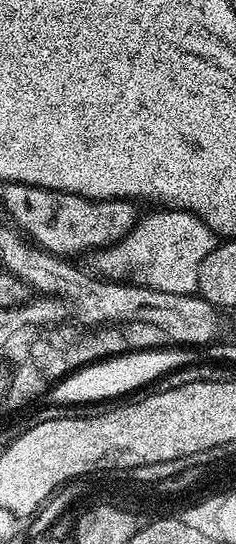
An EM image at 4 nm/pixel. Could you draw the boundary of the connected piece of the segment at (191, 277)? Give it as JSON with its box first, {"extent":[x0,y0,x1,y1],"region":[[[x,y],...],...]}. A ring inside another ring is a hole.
{"extent":[94,211,217,294],"region":[[[152,211],[155,211],[152,215],[140,218],[125,238],[94,252],[94,270],[112,281],[134,281],[165,293],[196,294],[199,290],[201,263],[217,246],[215,232],[205,225],[205,221],[188,211]]]}

